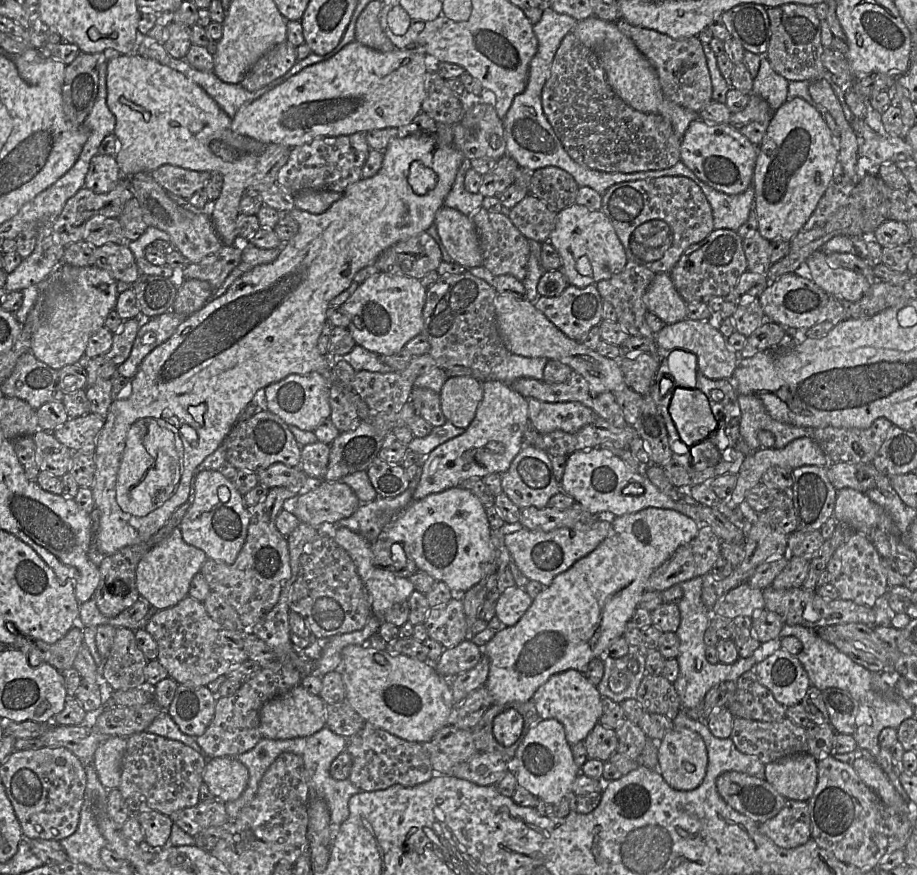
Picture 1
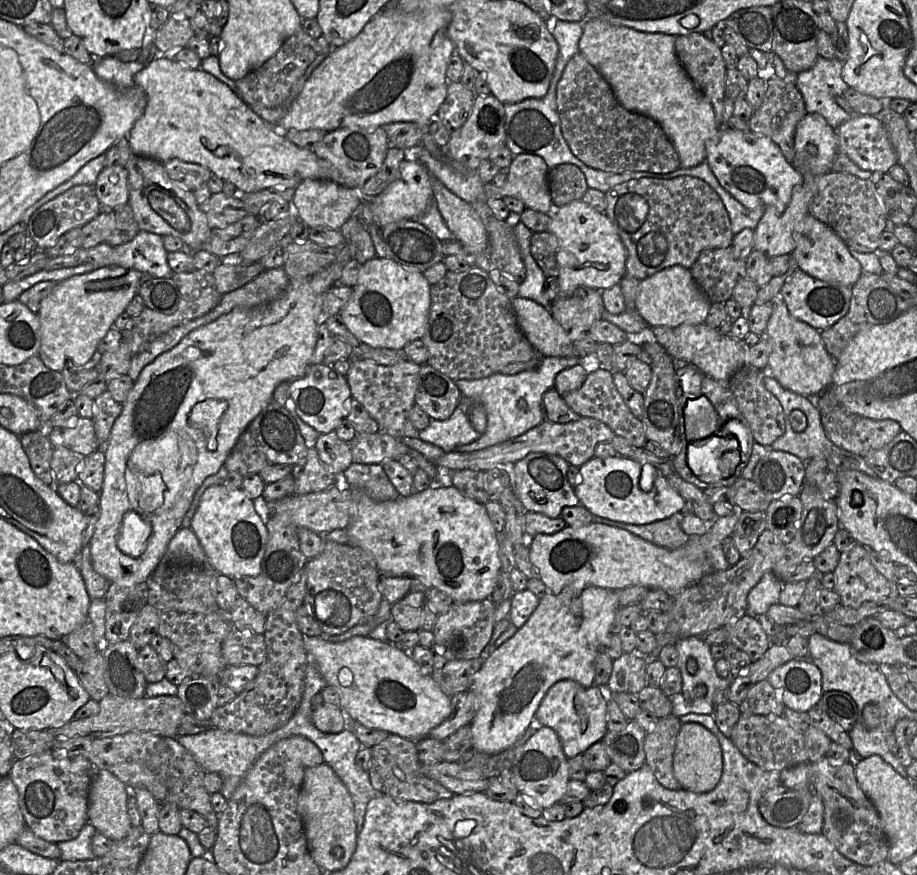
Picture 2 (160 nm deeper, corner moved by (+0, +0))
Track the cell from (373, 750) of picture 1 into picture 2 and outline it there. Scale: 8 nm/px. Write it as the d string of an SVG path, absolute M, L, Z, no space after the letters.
M389 734L387 738L370 749L371 759L367 772L372 786L382 794L419 803L434 803L455 796L439 782L423 774L422 763L417 755L416 741Z

